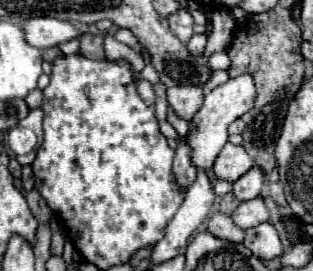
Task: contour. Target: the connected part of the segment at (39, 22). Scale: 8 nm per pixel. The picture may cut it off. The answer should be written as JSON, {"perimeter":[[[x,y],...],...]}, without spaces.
{"perimeter":[[[32,17],[30,21],[22,21],[22,29],[26,33],[26,41],[36,49],[56,47],[62,41],[82,35],[72,23],[58,21],[54,17]]]}

